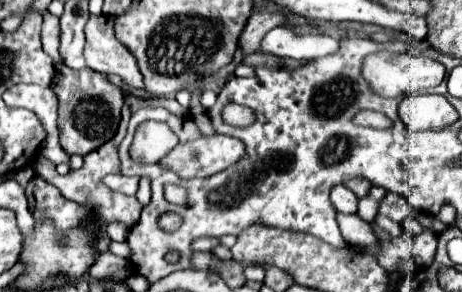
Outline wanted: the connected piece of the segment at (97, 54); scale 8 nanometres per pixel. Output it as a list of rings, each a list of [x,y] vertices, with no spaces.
[[[89,16],[85,26],[85,64],[99,74],[117,74],[131,88],[143,88],[143,76],[135,68],[131,52],[115,38],[115,18]]]

